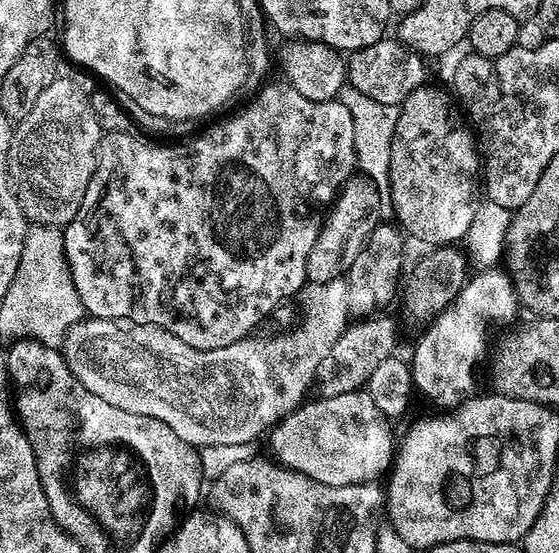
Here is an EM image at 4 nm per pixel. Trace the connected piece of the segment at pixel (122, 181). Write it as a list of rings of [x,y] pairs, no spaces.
[[[287,82],[279,83],[266,85],[237,116],[206,129],[201,136],[196,134],[179,142],[153,142],[132,132],[101,135],[100,149],[96,151],[96,169],[90,178],[90,186],[86,186],[82,206],[78,206],[78,214],[74,214],[70,223],[62,228],[64,257],[72,275],[74,290],[78,290],[78,298],[89,317],[101,316],[107,320],[153,324],[174,334],[174,338],[182,338],[186,346],[214,350],[245,339],[253,330],[259,329],[256,327],[283,300],[290,299],[292,295],[295,297],[305,287],[308,280],[306,258],[310,258],[310,246],[314,246],[316,235],[324,227],[326,206],[331,205],[334,190],[343,188],[357,171],[354,121],[350,119],[350,110],[346,110],[339,99],[314,102],[298,94],[298,90],[294,90]]]

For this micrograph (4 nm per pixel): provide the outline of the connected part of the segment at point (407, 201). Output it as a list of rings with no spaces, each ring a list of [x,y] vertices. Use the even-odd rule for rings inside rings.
[[[417,86],[399,105],[400,117],[390,150],[390,207],[396,211],[399,227],[409,237],[412,235],[416,240],[425,240],[428,246],[452,246],[460,242],[456,240],[463,241],[467,237],[471,226],[472,195],[478,192],[478,149],[473,133],[452,117],[452,108],[448,105],[449,93],[428,87]]]

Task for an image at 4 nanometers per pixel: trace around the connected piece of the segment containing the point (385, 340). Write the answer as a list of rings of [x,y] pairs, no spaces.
[[[373,314],[349,323],[330,350],[326,350],[326,358],[322,358],[314,381],[315,391],[320,391],[317,393],[321,397],[361,391],[378,364],[397,351],[396,324],[384,315]]]

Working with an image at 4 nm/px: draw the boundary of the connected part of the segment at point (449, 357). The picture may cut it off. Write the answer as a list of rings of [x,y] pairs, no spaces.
[[[488,268],[471,280],[472,277],[421,331],[425,332],[417,338],[416,349],[410,357],[413,389],[433,400],[440,410],[451,410],[463,404],[477,391],[476,367],[488,352],[488,316],[500,316],[501,322],[508,324],[522,308],[507,271]]]

